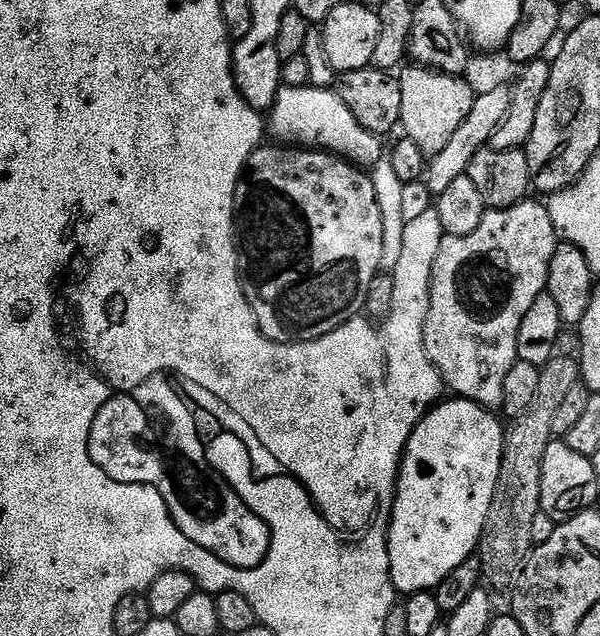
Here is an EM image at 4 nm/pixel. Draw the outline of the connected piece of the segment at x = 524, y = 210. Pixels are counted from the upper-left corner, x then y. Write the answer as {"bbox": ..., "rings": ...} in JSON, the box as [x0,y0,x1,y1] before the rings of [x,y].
{"bbox":[425,201,557,409],"rings":[[[524,201],[503,211],[488,210],[481,225],[465,237],[448,235],[437,249],[431,274],[431,304],[425,321],[425,353],[439,371],[446,390],[480,407],[499,409],[505,397],[505,376],[519,359],[517,329],[525,312],[547,289],[549,261],[557,246],[557,232],[542,202]]]}

